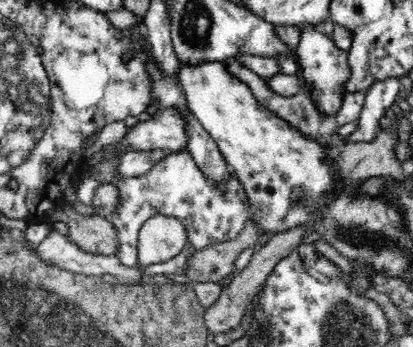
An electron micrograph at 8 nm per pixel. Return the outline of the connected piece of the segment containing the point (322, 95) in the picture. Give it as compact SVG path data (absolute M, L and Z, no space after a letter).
M315 23L303 24L300 27L300 33L296 47L298 58L300 58L300 63L297 64L299 75L302 81L310 84L316 92L316 110L320 113L327 111L330 117L334 117L344 97L341 93L341 83L349 74L347 52L339 50L330 35L324 35L318 31Z

